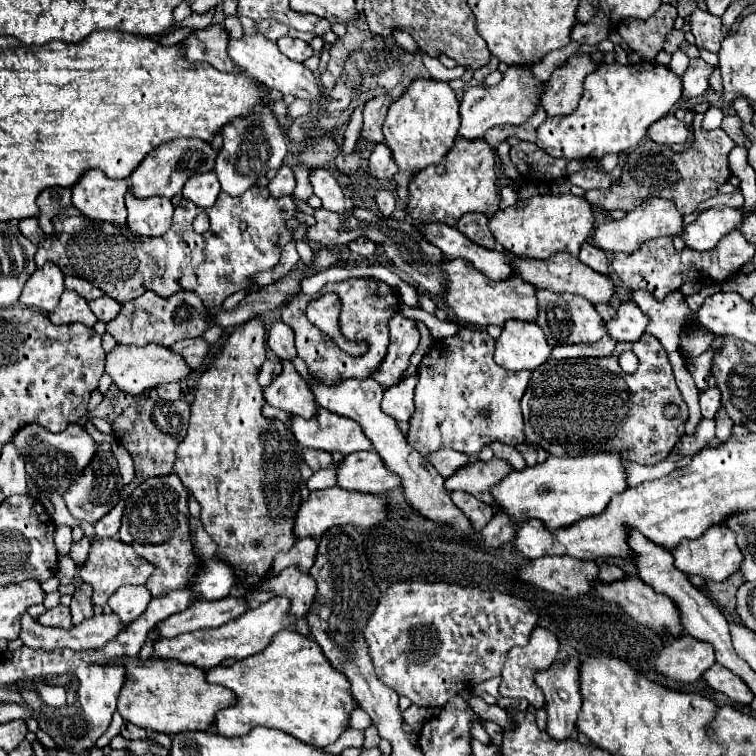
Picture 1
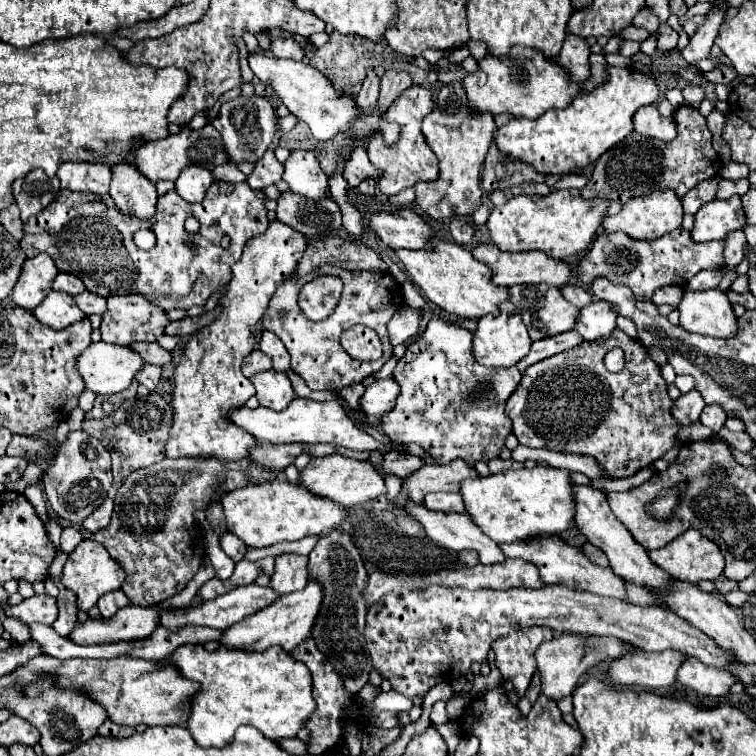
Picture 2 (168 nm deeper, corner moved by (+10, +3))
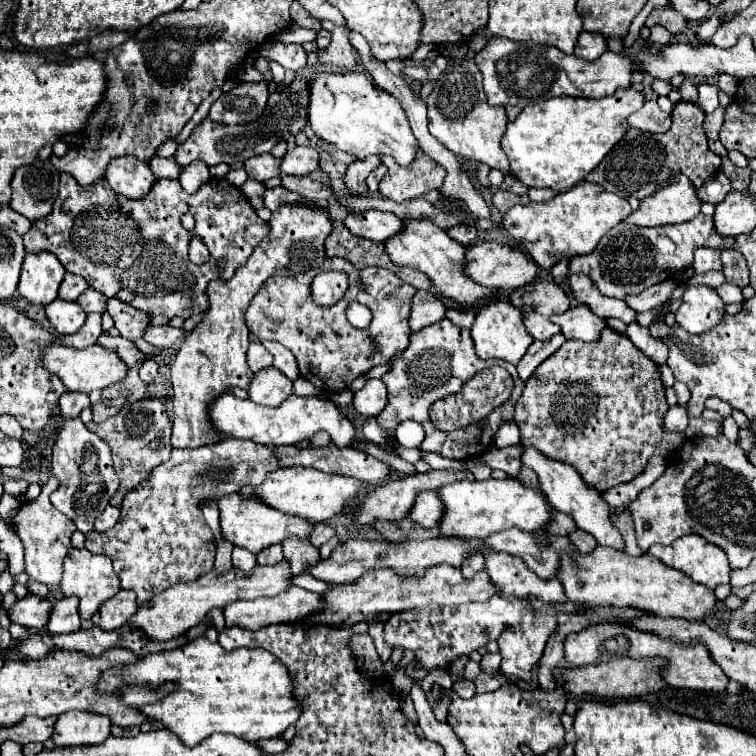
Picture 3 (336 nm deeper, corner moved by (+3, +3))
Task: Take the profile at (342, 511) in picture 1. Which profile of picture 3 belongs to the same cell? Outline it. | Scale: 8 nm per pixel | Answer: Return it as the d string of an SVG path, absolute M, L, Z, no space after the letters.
M234 492L228 494L224 498L218 500L218 508L220 508L220 528L222 534L228 542L232 542L234 546L246 548L252 554L258 554L260 550L272 546L272 544L280 544L286 538L298 536L298 538L310 538L312 530L314 530L314 522L300 518L300 516L292 516L292 514L284 514L272 506L268 506L266 502L258 500L258 498L244 498L242 494Z

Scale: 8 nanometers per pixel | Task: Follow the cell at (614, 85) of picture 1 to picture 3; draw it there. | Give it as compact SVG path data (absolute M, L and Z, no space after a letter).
M632 86L616 90L612 100L560 96L526 106L514 122L508 122L502 136L502 150L508 156L512 176L528 188L568 190L580 184L626 134L630 128L630 112L636 112L642 106L644 94Z

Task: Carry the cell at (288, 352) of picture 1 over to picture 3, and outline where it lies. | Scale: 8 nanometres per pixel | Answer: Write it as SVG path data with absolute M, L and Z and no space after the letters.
M264 340L262 342L266 346L266 350L274 356L274 366L278 370L282 370L290 380L296 380L300 374L298 374L298 364L296 364L296 358L292 356L292 352L288 352L288 348L284 348L282 344L278 342L268 342Z

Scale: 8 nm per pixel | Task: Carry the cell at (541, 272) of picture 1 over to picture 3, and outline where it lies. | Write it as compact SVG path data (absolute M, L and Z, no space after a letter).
M476 242L466 248L466 274L482 286L496 290L516 290L538 278L540 268L524 252L496 242Z

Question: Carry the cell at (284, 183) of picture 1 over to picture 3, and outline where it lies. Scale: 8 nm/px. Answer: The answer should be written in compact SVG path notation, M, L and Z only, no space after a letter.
M268 152L268 154L260 154L260 156L244 162L244 170L248 172L248 176L252 180L266 182L274 176L280 176L280 164L282 164L282 158L276 158Z

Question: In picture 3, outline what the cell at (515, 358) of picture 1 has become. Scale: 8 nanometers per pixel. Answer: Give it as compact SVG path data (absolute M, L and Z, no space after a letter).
M496 300L496 302L488 302L476 316L476 322L472 326L472 340L476 344L476 354L480 360L488 360L488 358L498 358L510 364L518 364L522 360L522 356L526 354L528 346L534 342L534 338L528 334L528 330L524 328L522 322L522 312L504 300Z

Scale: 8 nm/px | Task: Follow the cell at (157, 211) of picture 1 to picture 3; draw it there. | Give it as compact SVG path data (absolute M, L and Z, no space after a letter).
M122 156L108 164L106 180L114 192L138 200L152 190L156 176L152 174L148 162L142 162L136 156Z

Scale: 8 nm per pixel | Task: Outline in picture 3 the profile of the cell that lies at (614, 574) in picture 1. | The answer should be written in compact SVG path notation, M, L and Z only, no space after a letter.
M574 530L574 532L570 534L570 538L572 538L572 542L576 542L576 548L578 548L582 554L588 554L590 550L594 552L596 546L598 546L596 538L594 538L592 534L584 532L584 530Z

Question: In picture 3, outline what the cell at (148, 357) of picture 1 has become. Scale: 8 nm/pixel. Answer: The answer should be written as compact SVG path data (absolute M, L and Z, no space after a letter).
M62 344L46 346L44 366L52 370L52 374L56 374L64 382L64 386L68 386L68 390L84 392L84 394L90 394L94 390L104 390L112 384L118 384L128 374L128 366L124 364L124 360L114 350L108 350L100 344L88 346L84 350L70 350L68 346L62 346Z

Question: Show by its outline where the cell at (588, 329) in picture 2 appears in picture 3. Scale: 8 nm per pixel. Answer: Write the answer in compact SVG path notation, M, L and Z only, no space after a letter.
M586 304L572 306L564 314L552 318L552 322L562 326L562 334L566 338L576 338L582 342L594 342L606 328L606 320L596 316Z

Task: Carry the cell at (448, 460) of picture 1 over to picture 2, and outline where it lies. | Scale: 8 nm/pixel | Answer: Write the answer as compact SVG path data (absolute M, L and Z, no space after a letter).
M387 452L383 454L381 466L377 466L375 470L385 478L385 474L393 474L397 478L407 478L409 474L413 474L415 470L419 470L423 466L423 460L419 456L413 454L399 454L399 452Z

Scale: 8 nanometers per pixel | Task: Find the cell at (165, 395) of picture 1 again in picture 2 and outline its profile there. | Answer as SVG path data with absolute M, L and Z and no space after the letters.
M145 364L139 372L137 372L137 378L135 378L139 384L143 384L145 388L149 390L155 390L157 382L161 380L161 366L151 366L151 364Z

